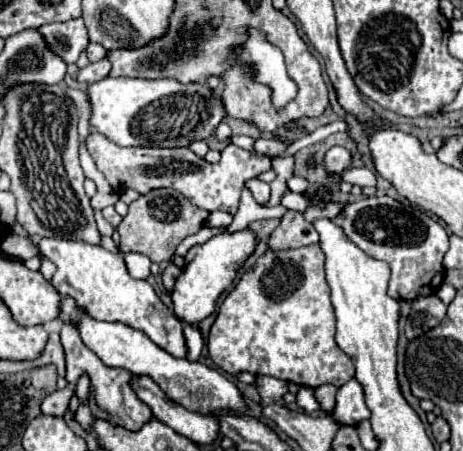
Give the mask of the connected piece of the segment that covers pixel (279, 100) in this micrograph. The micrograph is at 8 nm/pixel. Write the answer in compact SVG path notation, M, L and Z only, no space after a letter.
M250 29L250 37L240 51L240 61L250 63L258 73L256 79L272 87L272 103L276 107L284 107L290 99L294 99L298 89L286 73L284 57L274 45L266 41L266 37L260 31Z

